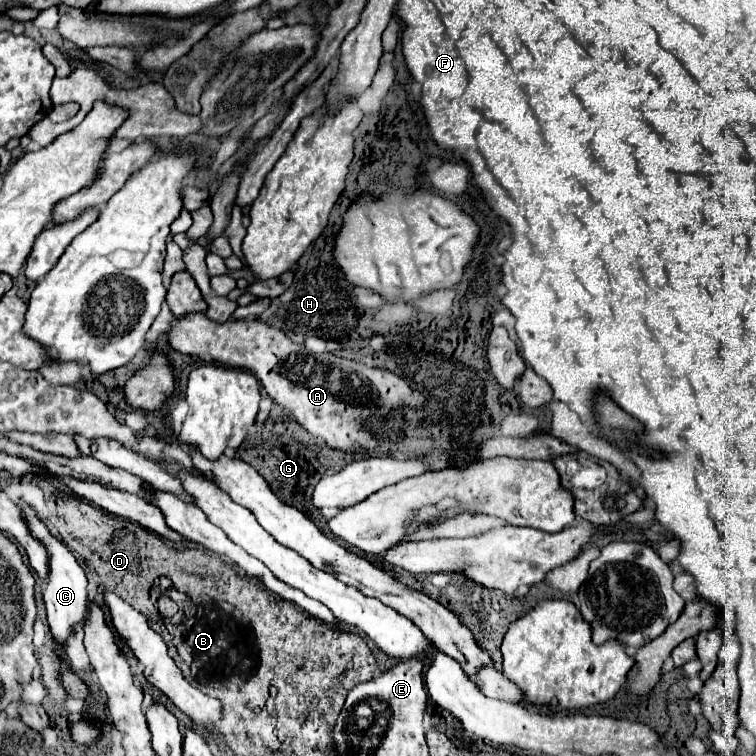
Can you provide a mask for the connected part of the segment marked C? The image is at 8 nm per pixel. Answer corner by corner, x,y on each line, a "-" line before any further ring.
21,502
19,506
23,510
23,520
27,522
33,538
37,538
45,546
45,550
49,554
49,560
47,560
49,576
47,576
47,582
43,584
43,602
45,602
45,608
47,608
49,628
51,628
55,640
63,644
67,634
69,634
69,630
71,630
71,626
77,624
87,612
87,578
85,578
83,568
77,564
75,556
65,548
65,544
59,538
55,538
49,532
49,528
39,520
37,512
31,506
27,506
25,502

